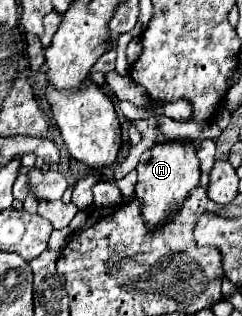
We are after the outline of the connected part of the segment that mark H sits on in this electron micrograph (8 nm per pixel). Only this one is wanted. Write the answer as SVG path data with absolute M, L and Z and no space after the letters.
M159 142L141 154L137 172L139 182L135 186L135 196L143 202L143 218L151 226L159 228L171 218L171 214L179 210L187 192L199 186L201 170L197 148L191 142Z

